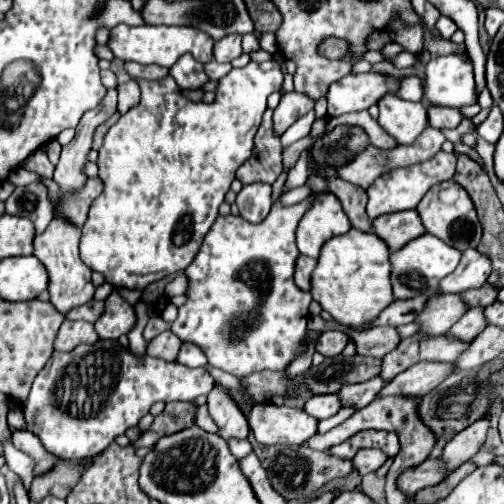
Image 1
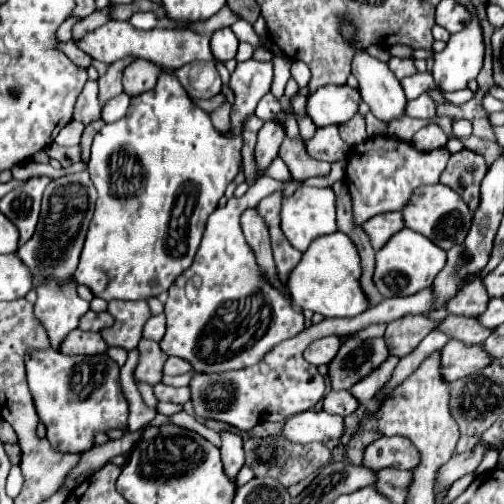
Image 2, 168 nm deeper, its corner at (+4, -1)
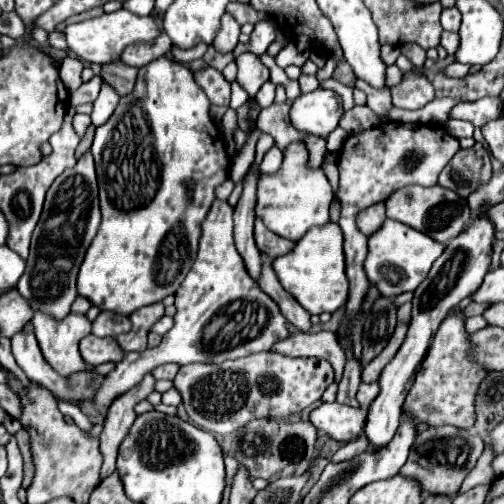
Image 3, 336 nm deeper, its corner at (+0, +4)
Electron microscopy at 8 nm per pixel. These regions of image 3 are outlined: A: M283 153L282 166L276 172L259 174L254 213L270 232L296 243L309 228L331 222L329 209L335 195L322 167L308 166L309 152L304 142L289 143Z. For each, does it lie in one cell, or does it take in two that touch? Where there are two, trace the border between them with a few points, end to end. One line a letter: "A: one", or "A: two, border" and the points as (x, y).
A: one

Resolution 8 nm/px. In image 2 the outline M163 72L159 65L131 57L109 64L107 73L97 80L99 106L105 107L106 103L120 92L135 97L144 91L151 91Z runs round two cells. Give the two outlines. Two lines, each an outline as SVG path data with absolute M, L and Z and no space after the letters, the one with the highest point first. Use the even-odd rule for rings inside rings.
M125 57L124 60L115 61L109 64L107 73L100 76L97 80L99 84L98 101L101 108L105 107L110 99L117 97L120 92L123 92L123 85L121 82L123 69L129 63L132 63L133 58Z
M133 59L132 63L123 69L123 92L129 97L135 97L144 91L151 91L163 72L159 65L154 65L150 61Z

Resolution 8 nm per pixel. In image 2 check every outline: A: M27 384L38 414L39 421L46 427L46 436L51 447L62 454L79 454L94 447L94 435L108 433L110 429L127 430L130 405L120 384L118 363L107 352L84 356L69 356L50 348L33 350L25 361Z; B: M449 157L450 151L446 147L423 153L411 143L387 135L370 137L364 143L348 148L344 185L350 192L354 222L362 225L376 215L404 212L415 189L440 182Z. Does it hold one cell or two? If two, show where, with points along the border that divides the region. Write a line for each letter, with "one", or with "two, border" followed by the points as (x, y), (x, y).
A: one
B: one

